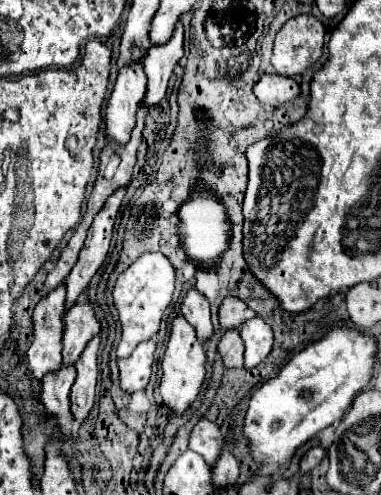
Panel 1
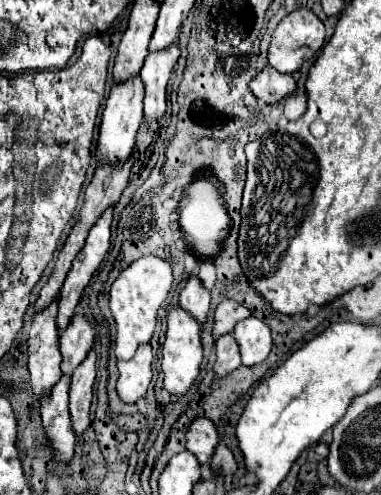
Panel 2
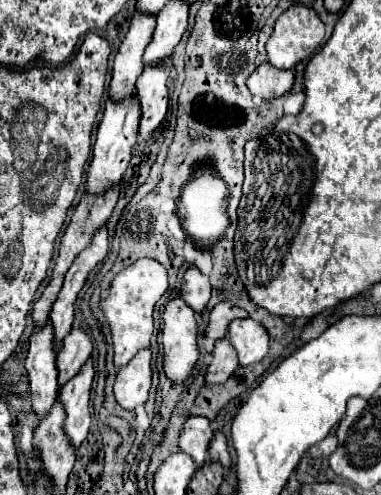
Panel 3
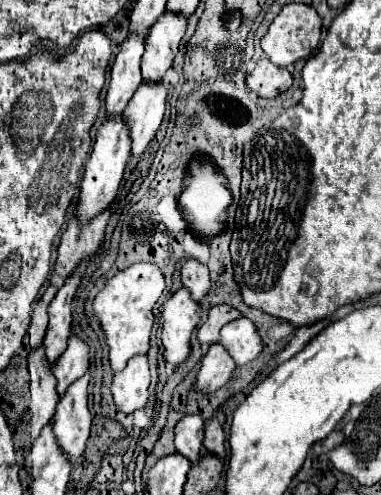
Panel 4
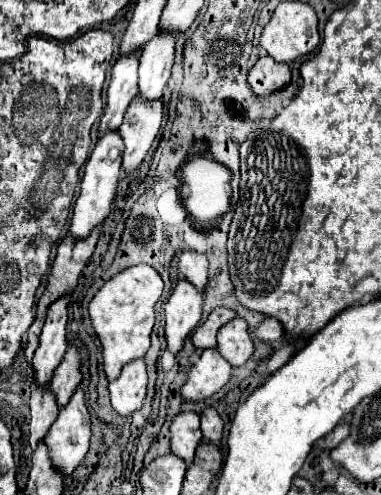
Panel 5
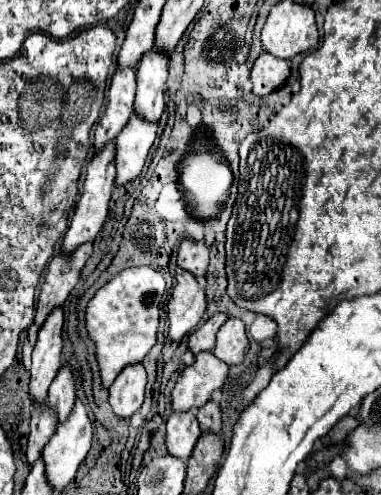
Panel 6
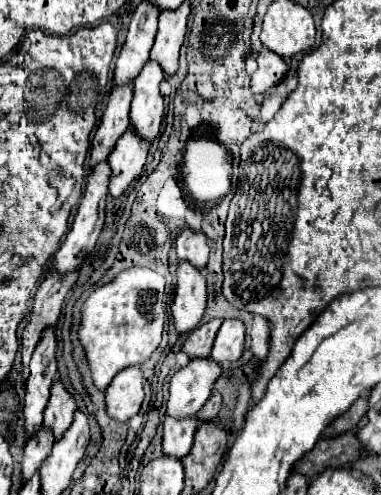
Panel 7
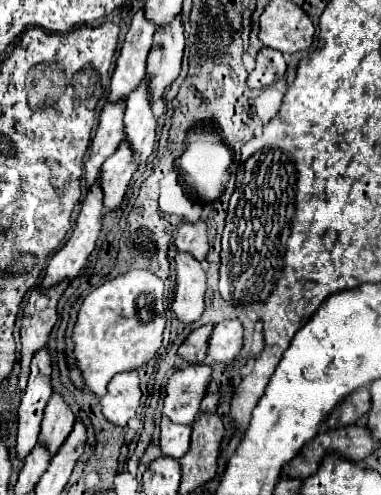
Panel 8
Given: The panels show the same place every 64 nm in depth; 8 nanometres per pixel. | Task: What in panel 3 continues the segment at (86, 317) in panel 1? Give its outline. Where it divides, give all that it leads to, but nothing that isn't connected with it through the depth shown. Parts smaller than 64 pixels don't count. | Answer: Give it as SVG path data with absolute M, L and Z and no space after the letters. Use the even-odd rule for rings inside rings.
M72 328L72 332L64 338L64 348L56 356L58 384L64 386L68 380L72 380L86 364L90 354L92 354L90 338L84 334L84 330Z

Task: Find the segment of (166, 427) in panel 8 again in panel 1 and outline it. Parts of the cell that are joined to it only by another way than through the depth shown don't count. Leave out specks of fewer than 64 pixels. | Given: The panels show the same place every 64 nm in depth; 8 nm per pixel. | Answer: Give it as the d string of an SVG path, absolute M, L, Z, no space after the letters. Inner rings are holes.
M200 418L190 432L190 450L198 452L206 460L206 464L212 466L218 460L222 448L224 438L220 434L220 428L214 422Z

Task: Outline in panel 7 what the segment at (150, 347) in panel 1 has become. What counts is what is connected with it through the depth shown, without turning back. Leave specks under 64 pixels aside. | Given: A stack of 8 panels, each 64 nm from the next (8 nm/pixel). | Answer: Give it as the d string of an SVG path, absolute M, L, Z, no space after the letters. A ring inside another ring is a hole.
M126 368L112 380L106 388L106 410L118 422L128 422L134 414L138 414L144 390L142 390L142 370L140 368Z

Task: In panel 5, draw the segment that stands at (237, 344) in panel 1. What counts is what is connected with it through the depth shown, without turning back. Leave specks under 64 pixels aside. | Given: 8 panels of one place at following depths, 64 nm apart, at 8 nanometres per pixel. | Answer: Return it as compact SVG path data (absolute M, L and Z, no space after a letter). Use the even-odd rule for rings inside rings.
M208 348L200 354L200 360L188 370L188 378L180 388L182 402L200 402L216 394L230 380L232 366L216 352Z

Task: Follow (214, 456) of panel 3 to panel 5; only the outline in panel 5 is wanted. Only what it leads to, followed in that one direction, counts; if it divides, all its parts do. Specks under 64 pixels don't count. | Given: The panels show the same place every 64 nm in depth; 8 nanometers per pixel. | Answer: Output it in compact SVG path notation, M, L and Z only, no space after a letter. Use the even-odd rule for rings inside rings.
M208 406L208 408L204 408L200 412L200 428L202 428L204 440L220 444L220 438L222 438L222 418L220 418L216 408Z

